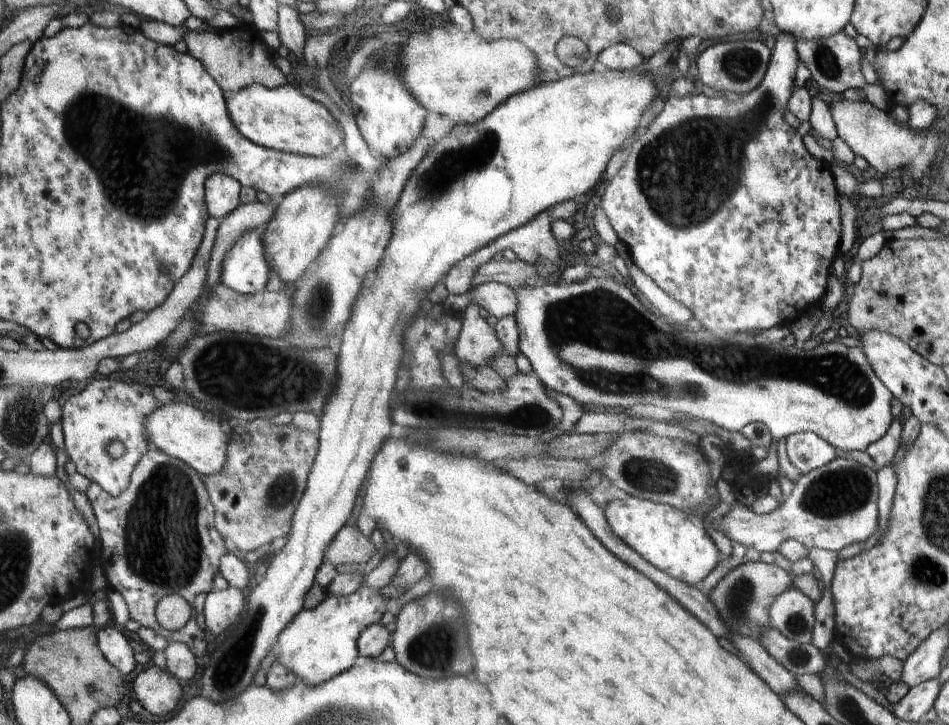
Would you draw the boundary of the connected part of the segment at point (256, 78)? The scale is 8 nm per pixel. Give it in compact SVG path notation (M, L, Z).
M238 24L231 29L220 28L215 32L188 30L186 35L188 52L207 66L216 82L228 93L237 93L256 83L268 88L278 88L284 84L286 76L274 64L270 49L264 44L263 31L252 24Z

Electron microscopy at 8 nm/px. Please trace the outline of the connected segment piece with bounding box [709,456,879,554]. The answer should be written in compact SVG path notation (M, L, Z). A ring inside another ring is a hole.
M836 457L832 462L812 470L798 479L790 495L784 498L778 508L768 514L757 514L735 501L726 516L716 520L709 526L721 530L732 542L738 542L748 548L754 548L758 554L762 552L778 552L780 544L786 540L798 540L807 547L816 547L827 551L838 552L846 549L852 542L865 542L870 538L879 521L879 481L877 471L852 460L852 458Z

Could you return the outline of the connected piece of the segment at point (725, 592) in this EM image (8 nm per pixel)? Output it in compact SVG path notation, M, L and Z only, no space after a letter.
M746 561L730 570L708 597L718 612L718 618L722 618L725 630L758 641L760 634L768 627L771 606L776 597L780 597L793 583L794 577L777 564Z

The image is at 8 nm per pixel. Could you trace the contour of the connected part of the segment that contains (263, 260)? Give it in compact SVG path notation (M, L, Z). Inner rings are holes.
M262 229L248 230L224 260L223 283L240 294L263 291L270 278Z

